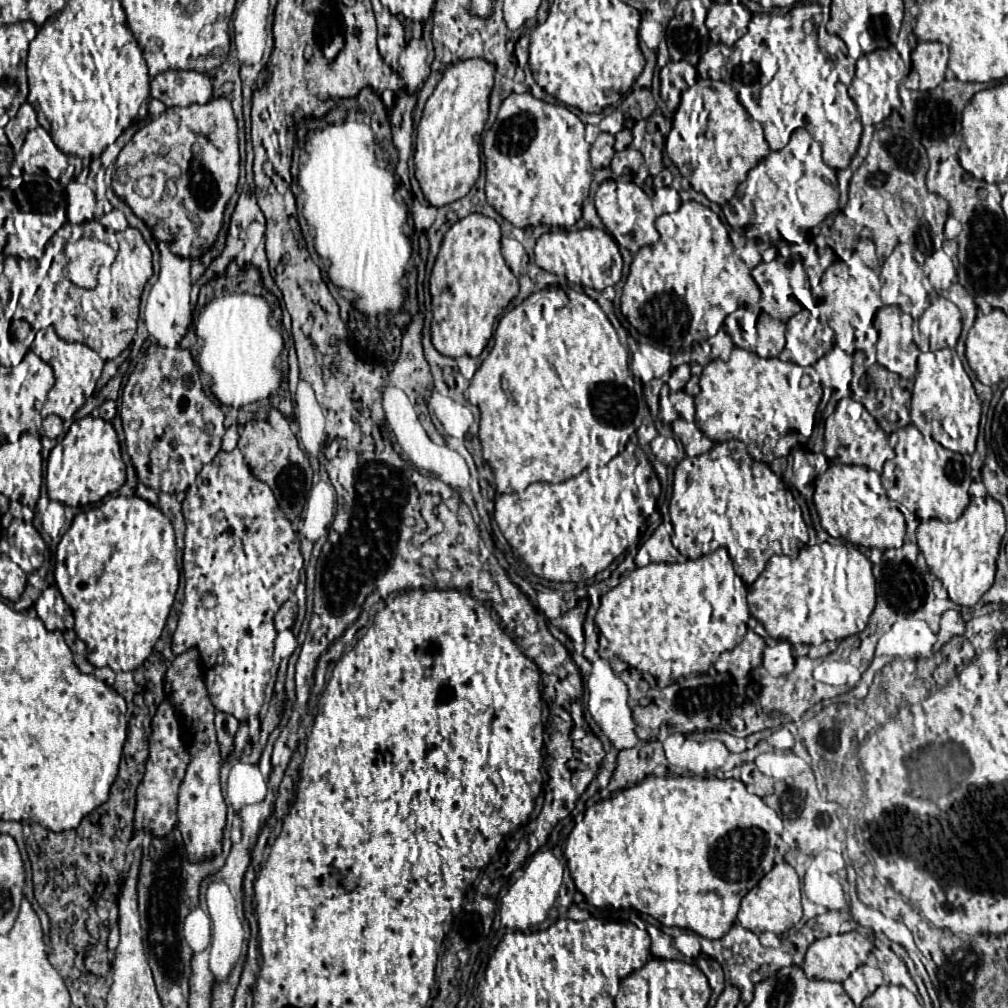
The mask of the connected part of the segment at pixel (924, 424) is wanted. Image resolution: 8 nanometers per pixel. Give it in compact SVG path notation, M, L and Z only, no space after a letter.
M943 348L937 352L923 352L917 362L917 376L915 376L913 398L911 398L911 422L924 436L925 428L931 428L931 438L941 446L945 446L947 450L953 450L959 454L973 454L977 430L979 430L979 418L981 418L981 402L973 390L973 384L959 357L952 354L949 348Z

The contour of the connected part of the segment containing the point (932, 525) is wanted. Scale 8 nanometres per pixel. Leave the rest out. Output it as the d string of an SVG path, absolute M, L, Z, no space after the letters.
M983 496L971 498L969 506L955 522L941 522L937 518L921 522L917 528L917 544L931 572L943 582L949 598L959 606L971 608L993 586L995 560L1003 534L1005 514L1001 504L991 496Z

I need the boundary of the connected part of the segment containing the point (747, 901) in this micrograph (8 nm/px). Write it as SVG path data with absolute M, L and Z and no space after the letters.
M779 862L773 866L771 872L767 872L755 888L751 888L745 898L741 900L741 908L737 914L737 920L743 928L761 934L761 932L773 932L783 934L791 926L795 926L803 916L801 910L801 880L793 866L787 862Z

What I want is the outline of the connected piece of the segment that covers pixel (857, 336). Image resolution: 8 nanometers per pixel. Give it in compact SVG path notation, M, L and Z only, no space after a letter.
M859 240L853 253L851 262L843 262L837 260L837 320L835 320L835 340L837 346L841 346L841 350L845 350L847 354L853 354L855 350L863 350L867 354L869 364L873 362L873 348L877 342L877 330L873 328L873 318L875 312L883 306L881 298L879 298L879 290L881 290L881 282L879 282L879 260L875 256L875 244L871 240Z

